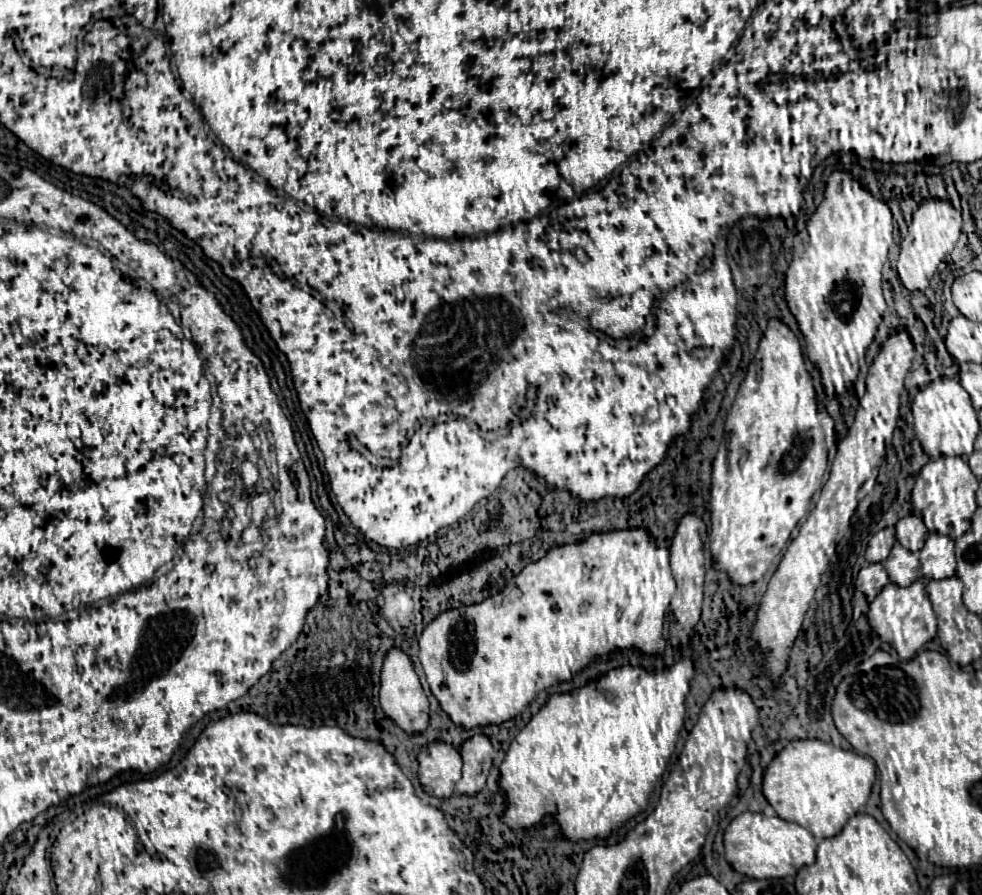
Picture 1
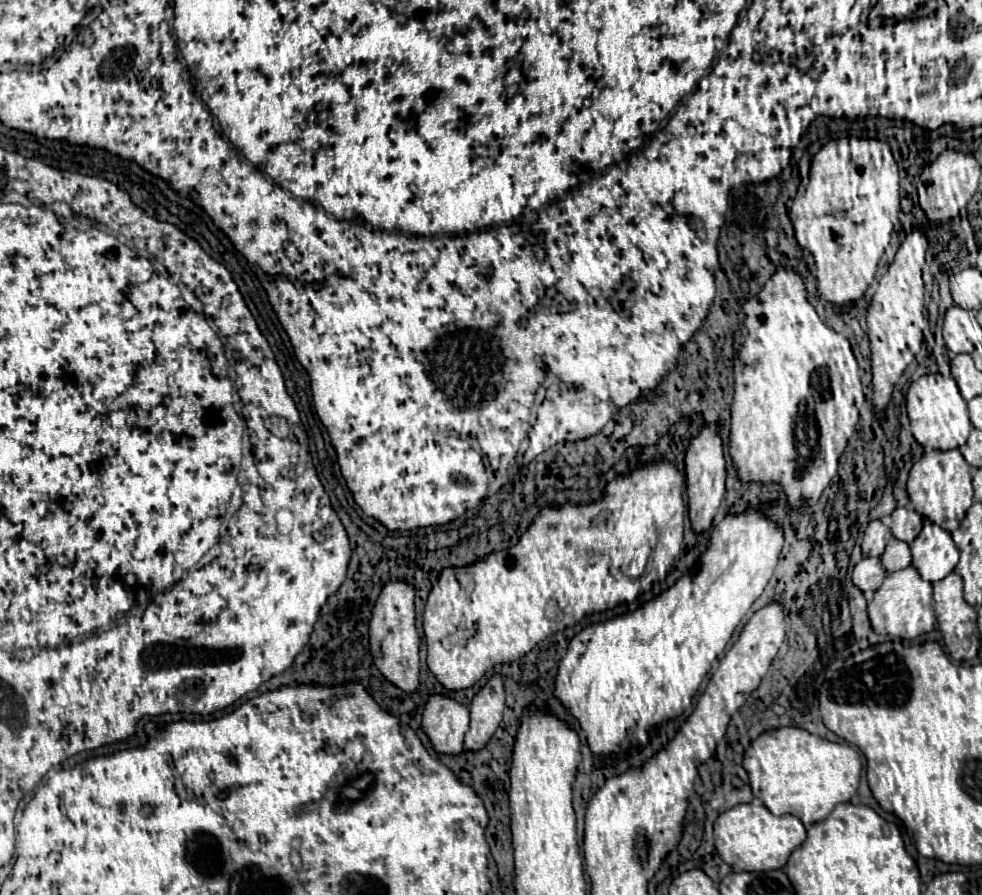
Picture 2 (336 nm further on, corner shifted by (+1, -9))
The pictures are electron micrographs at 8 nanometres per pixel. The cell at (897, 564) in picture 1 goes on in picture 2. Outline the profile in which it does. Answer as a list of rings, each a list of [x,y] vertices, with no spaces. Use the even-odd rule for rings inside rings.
[[[890,539],[890,543],[886,545],[886,551],[880,559],[882,559],[882,565],[888,573],[896,573],[896,571],[912,565],[910,547],[904,541],[898,541],[898,539]]]

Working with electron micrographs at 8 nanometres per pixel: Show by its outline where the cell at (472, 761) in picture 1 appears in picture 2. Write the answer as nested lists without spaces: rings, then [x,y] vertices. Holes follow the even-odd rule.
[[[494,675],[486,687],[476,693],[470,705],[470,729],[464,739],[464,747],[468,751],[480,751],[502,721],[504,711],[504,685],[502,677]]]

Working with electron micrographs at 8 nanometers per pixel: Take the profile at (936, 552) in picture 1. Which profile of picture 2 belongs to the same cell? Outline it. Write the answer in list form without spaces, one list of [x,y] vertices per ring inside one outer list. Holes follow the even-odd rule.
[[[924,521],[924,529],[910,545],[910,549],[912,567],[928,583],[944,579],[958,563],[958,549],[954,547],[952,535],[930,521]]]

